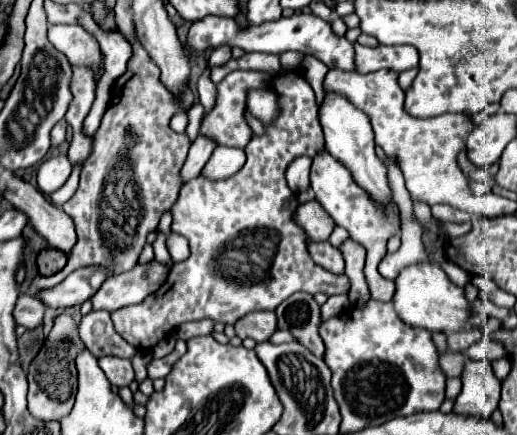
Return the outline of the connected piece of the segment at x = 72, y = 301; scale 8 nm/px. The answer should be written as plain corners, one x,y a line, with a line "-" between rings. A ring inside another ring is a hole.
79,267
57,287
41,291
39,299
53,309
81,305
83,301
91,299
99,291
99,287
107,277
109,271
105,271
105,267

